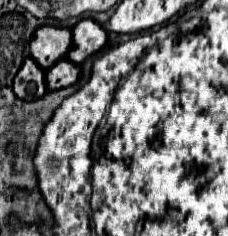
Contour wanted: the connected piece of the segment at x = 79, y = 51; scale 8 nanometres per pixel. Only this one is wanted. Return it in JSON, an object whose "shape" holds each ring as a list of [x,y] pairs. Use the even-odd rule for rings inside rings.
{"shape":[[[92,18],[80,20],[72,28],[72,34],[74,34],[74,44],[76,46],[72,44],[72,50],[66,54],[66,58],[70,58],[76,64],[82,64],[88,56],[102,50],[106,46],[106,42],[108,42],[106,30]]]}

